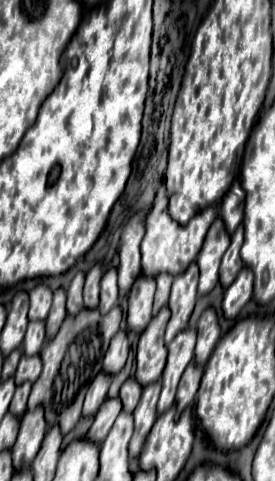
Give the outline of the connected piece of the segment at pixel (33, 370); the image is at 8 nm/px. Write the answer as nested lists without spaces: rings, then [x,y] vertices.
[[[22,356],[20,358],[20,364],[18,364],[18,370],[16,370],[16,384],[22,384],[24,380],[30,380],[34,382],[42,372],[42,362],[40,362],[40,356]]]

